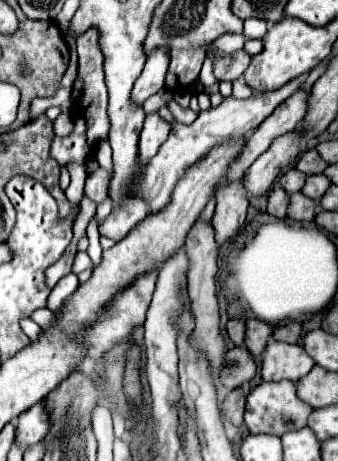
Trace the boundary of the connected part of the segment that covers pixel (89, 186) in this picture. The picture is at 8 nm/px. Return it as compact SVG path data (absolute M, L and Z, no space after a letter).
M97 169L87 177L85 197L93 199L99 205L107 199L107 187L109 187L109 173L105 169Z

